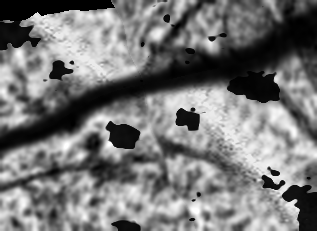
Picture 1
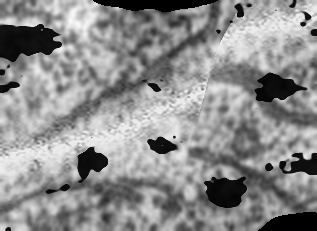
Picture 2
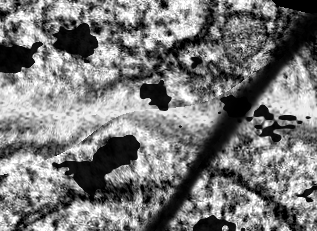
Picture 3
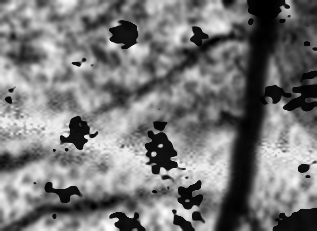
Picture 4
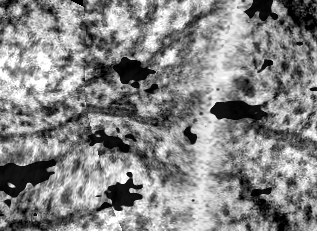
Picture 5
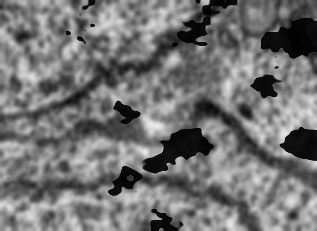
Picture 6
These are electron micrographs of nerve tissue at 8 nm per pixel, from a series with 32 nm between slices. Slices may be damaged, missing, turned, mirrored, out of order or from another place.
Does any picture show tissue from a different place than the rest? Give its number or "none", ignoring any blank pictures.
none

